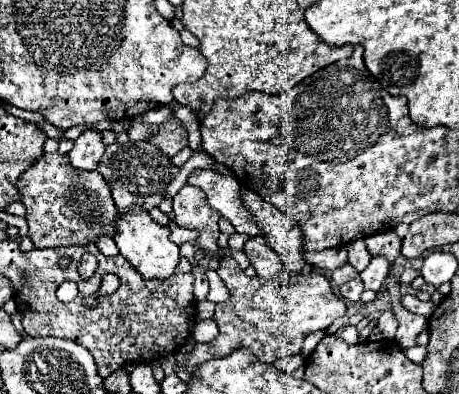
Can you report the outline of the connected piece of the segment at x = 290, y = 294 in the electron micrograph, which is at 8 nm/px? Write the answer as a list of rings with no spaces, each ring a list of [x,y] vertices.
[[[222,258],[218,276],[230,290],[230,300],[216,304],[214,320],[220,334],[207,344],[196,343],[188,356],[188,372],[210,358],[228,356],[236,348],[250,348],[262,362],[274,362],[276,358],[298,354],[302,340],[316,330],[328,328],[338,316],[344,316],[346,304],[332,292],[330,282],[320,274],[308,276],[278,276],[266,280],[262,276],[248,276],[234,258]]]

